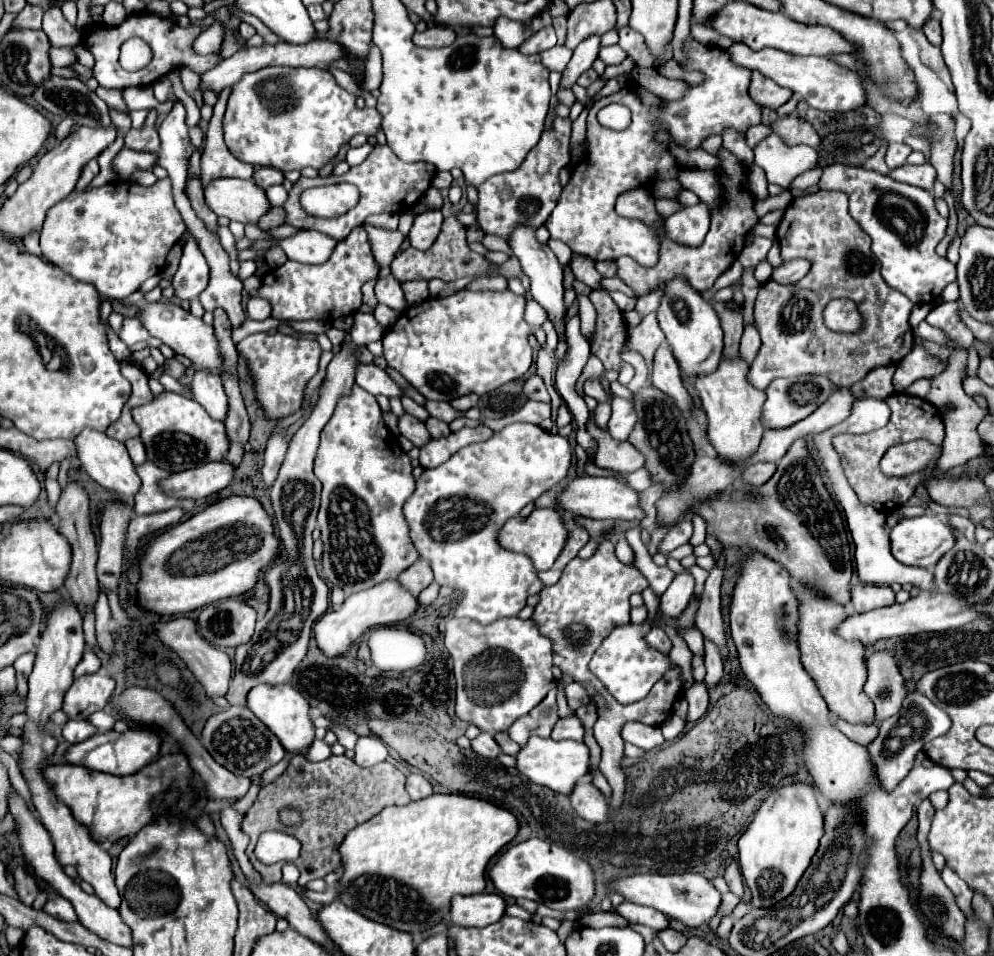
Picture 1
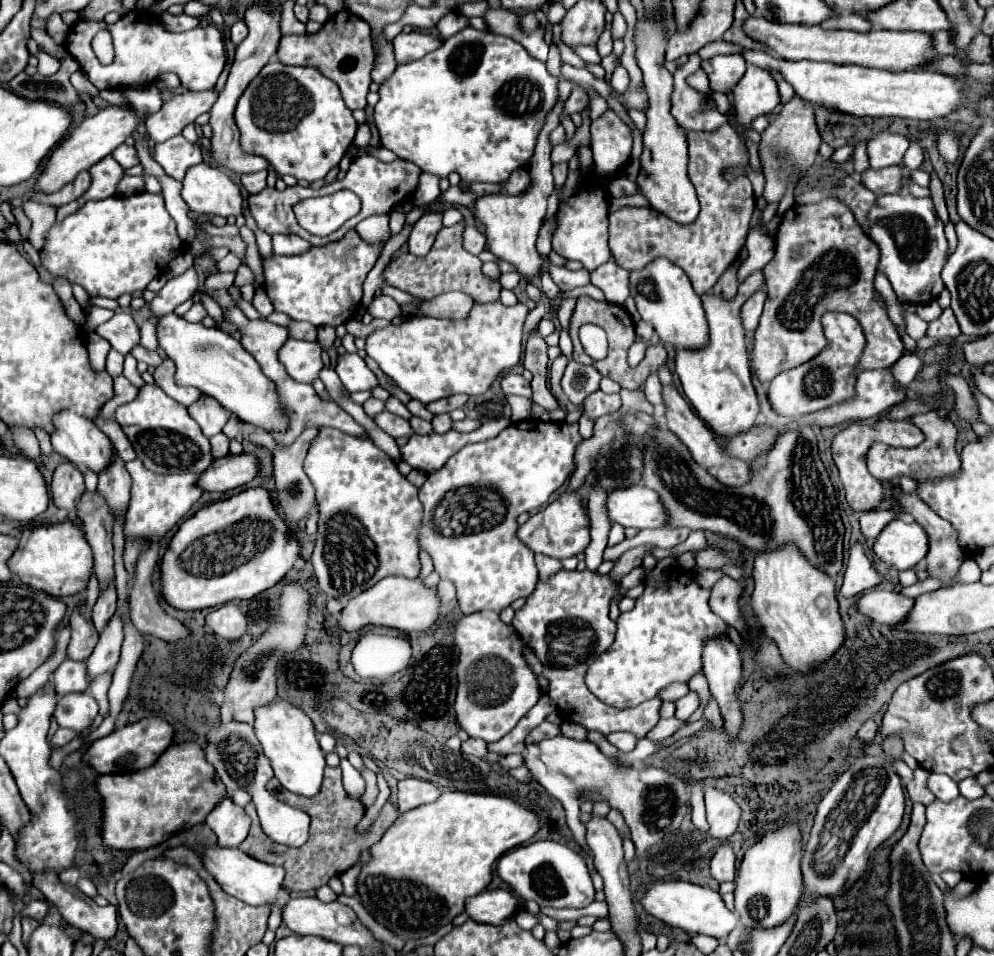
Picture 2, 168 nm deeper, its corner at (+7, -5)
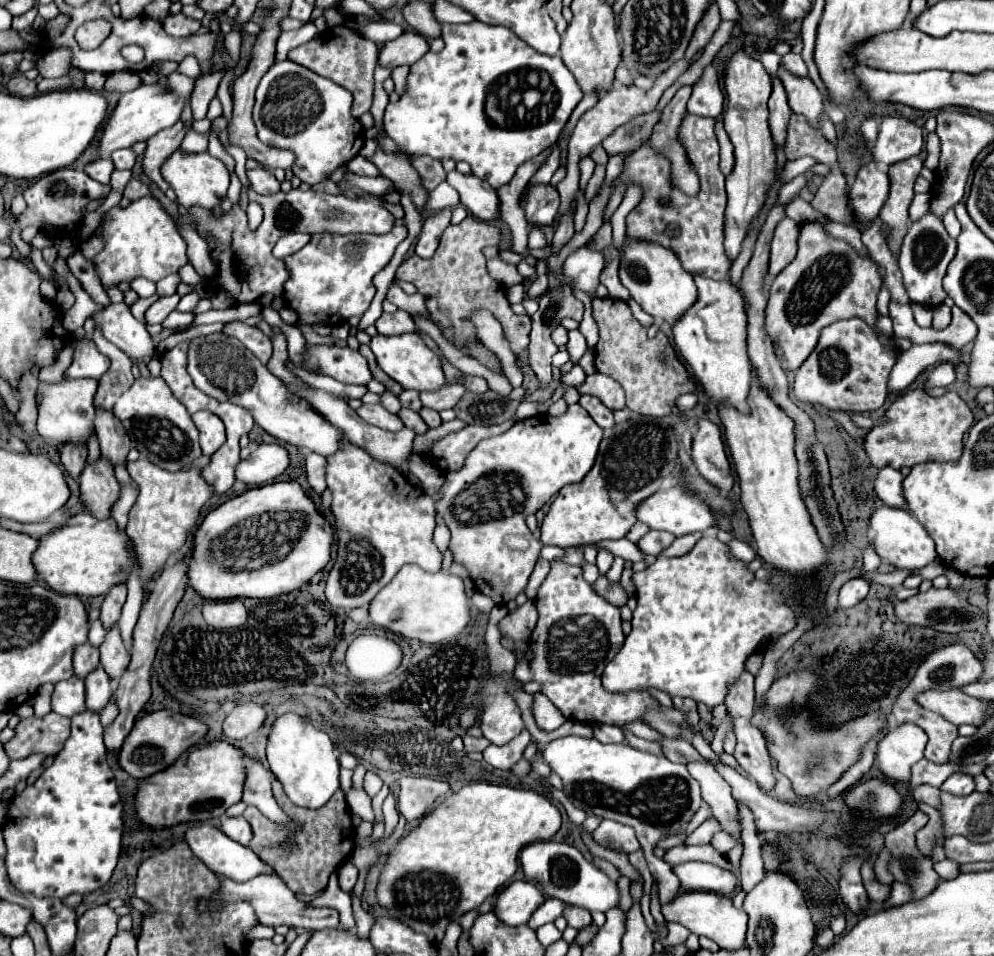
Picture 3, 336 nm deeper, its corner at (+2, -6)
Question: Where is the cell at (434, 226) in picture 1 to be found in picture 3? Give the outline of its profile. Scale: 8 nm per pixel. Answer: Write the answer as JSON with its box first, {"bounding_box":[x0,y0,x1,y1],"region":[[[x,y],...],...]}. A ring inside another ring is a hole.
{"bounding_box":[415,208,451,258],"region":[[[443,208],[441,212],[431,214],[423,222],[423,228],[421,228],[421,234],[419,234],[419,240],[417,240],[417,246],[415,246],[417,256],[431,258],[435,254],[435,250],[439,246],[439,238],[443,234],[443,230],[449,226],[449,220],[451,220],[451,210]]]}

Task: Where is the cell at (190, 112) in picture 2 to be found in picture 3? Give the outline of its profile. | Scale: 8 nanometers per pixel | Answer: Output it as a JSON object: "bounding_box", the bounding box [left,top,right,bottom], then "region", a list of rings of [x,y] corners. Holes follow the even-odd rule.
{"bounding_box":[143,122,185,192],"region":[[[177,122],[171,128],[161,130],[159,134],[151,136],[147,140],[147,148],[143,154],[143,172],[163,190],[167,192],[169,184],[161,176],[161,164],[181,146],[181,140],[185,136],[185,124]]]}

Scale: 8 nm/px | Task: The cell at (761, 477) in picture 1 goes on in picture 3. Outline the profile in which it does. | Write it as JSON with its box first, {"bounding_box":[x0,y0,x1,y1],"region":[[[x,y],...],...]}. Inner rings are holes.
{"bounding_box":[693,420,733,492],"region":[[[699,420],[697,426],[699,430],[693,440],[693,462],[707,482],[729,492],[733,488],[733,474],[725,454],[725,444],[721,440],[721,430],[709,420]]]}

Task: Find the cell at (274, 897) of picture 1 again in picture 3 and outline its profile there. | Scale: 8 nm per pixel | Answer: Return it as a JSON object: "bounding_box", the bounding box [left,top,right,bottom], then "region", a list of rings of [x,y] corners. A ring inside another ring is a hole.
{"bounding_box":[185,824,273,882],"region":[[[197,824],[197,826],[189,826],[185,832],[185,840],[189,844],[189,848],[193,850],[193,854],[197,858],[201,858],[209,870],[223,874],[235,882],[245,882],[257,874],[273,874],[271,866],[265,866],[259,856],[255,852],[251,852],[251,848],[241,846],[237,842],[233,842],[231,838],[227,838],[227,834],[223,830],[219,830],[213,824]]]}

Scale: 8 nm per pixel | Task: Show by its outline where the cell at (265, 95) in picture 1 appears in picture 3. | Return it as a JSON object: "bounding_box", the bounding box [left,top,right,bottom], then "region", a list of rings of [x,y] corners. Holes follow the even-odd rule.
{"bounding_box":[253,60,365,186],"region":[[[283,60],[283,62],[275,62],[267,74],[261,78],[257,94],[255,94],[255,108],[253,108],[253,120],[257,126],[257,134],[259,140],[267,146],[275,146],[275,148],[285,148],[295,152],[297,160],[295,160],[295,168],[293,174],[299,176],[303,182],[313,186],[321,180],[325,180],[325,176],[333,170],[337,170],[339,166],[347,164],[351,158],[355,158],[359,154],[359,150],[365,144],[363,138],[363,126],[359,124],[359,120],[355,120],[351,116],[351,102],[353,96],[351,92],[347,92],[343,86],[311,72],[305,66],[299,66],[291,60]]]}

